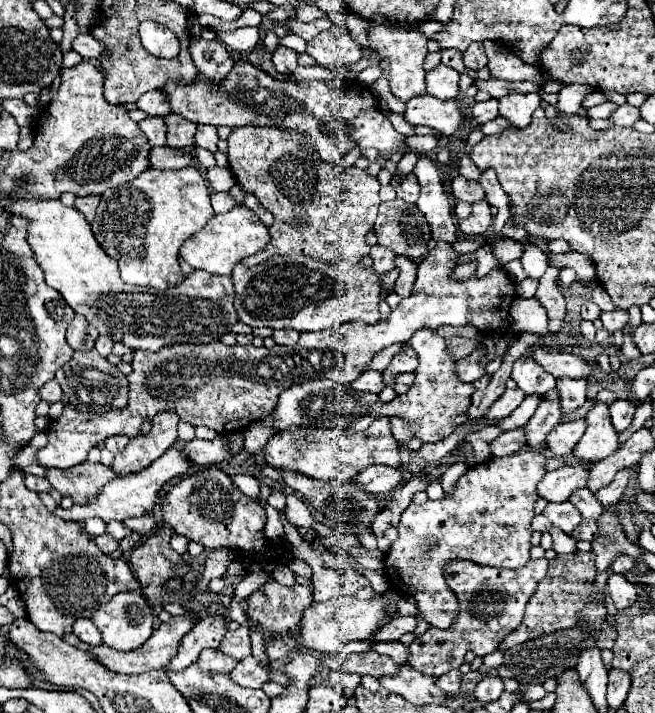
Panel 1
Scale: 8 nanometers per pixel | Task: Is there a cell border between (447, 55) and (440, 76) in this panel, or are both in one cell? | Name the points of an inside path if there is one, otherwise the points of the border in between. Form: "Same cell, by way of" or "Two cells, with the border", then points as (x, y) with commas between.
Two cells, with the border (441, 63), (445, 64), (446, 66), (450, 66), (450, 68), (455, 68), (461, 75)

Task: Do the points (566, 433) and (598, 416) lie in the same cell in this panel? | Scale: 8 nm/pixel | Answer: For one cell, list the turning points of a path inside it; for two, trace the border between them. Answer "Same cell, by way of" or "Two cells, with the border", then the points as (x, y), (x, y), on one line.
Two cells, with the border (571, 458), (572, 450), (574, 450), (576, 444), (578, 444), (580, 438), (582, 438), (584, 432), (586, 431), (587, 422), (585, 418)

